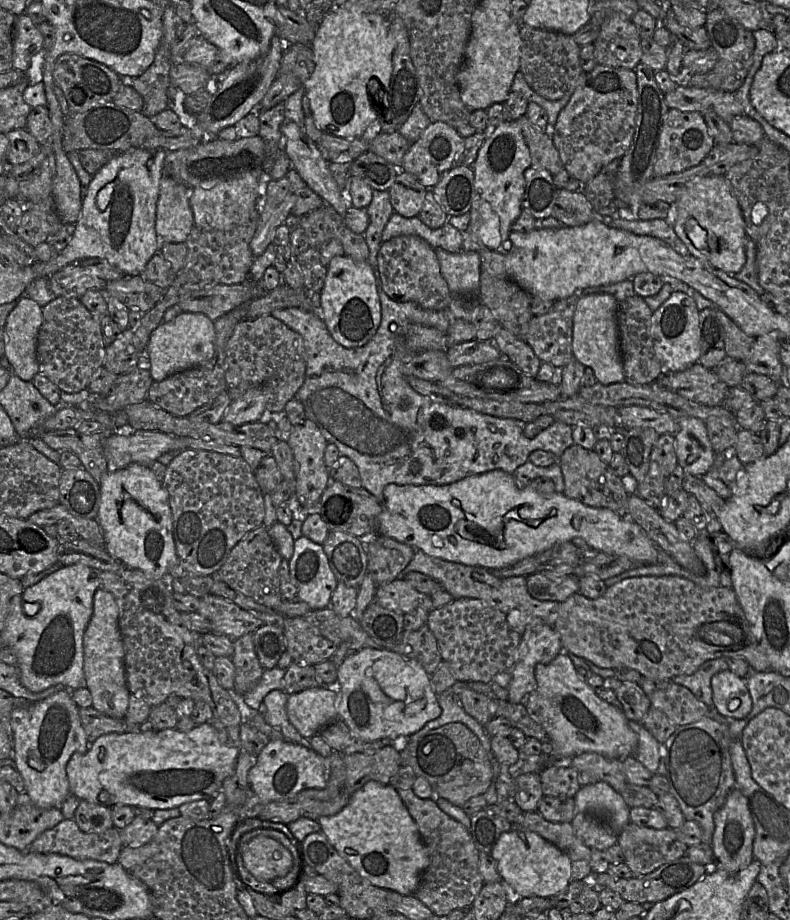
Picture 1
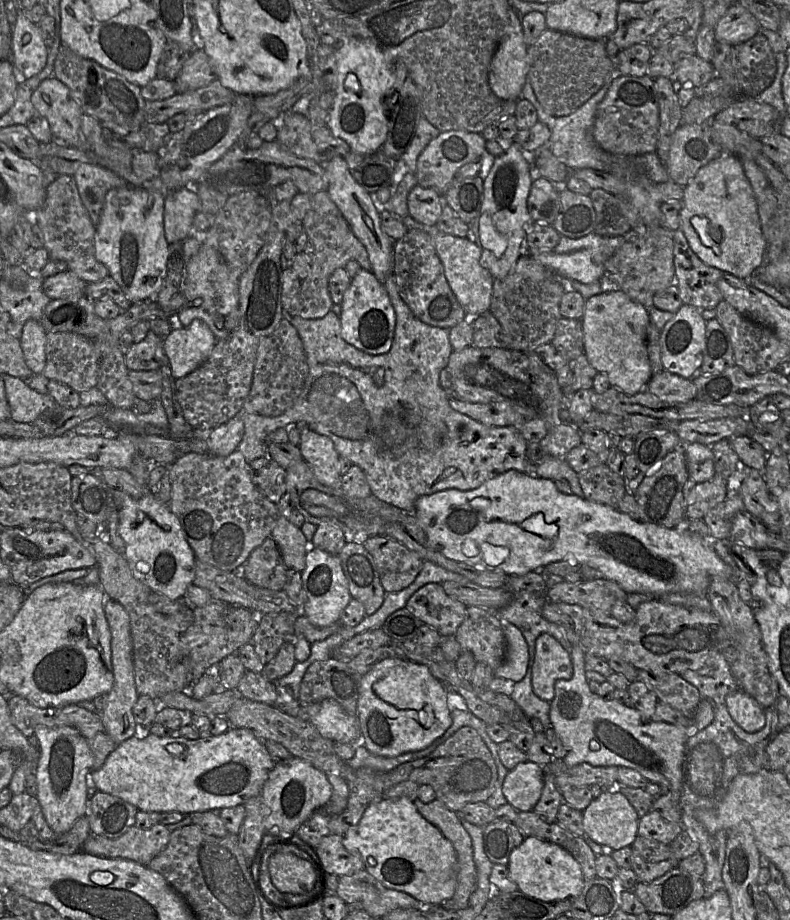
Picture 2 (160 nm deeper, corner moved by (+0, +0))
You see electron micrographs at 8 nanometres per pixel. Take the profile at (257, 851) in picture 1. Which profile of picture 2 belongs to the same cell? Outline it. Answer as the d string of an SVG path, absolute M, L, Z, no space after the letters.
M272 854L269 857L268 870L273 885L283 894L310 898L321 888L322 876L317 865L295 854Z

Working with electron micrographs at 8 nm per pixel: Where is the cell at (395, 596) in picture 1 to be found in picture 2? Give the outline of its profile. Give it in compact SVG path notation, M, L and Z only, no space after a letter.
M439 583L426 584L416 591L405 609L437 630L442 637L454 636L468 617L467 606L448 596Z

